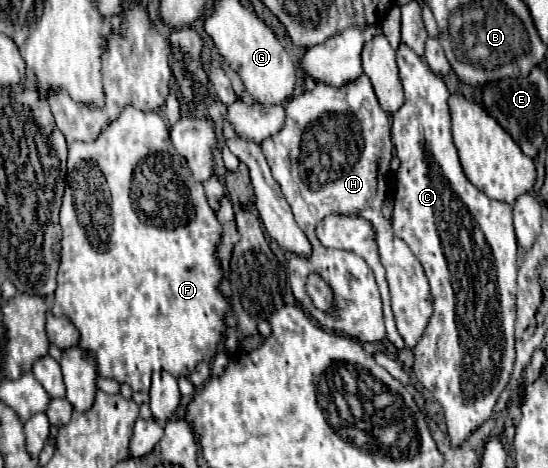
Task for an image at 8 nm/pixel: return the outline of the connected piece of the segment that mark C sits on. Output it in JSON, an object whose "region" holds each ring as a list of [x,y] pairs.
{"region":[[[400,42],[400,46],[396,48],[396,62],[400,68],[400,80],[404,86],[404,94],[406,94],[406,102],[404,106],[398,110],[398,114],[394,114],[394,124],[392,124],[392,142],[396,146],[396,156],[400,158],[400,170],[398,170],[398,184],[396,184],[396,198],[394,198],[394,214],[392,214],[392,228],[394,234],[398,238],[402,238],[412,254],[418,258],[418,262],[422,264],[428,284],[430,284],[430,296],[432,296],[432,316],[428,320],[428,326],[422,334],[422,338],[418,340],[418,344],[414,346],[414,374],[416,378],[422,382],[422,386],[426,390],[430,390],[434,394],[434,398],[438,398],[438,402],[442,404],[444,410],[444,418],[446,418],[446,426],[448,426],[448,434],[450,440],[454,444],[460,444],[464,438],[468,438],[470,432],[474,432],[490,414],[492,408],[500,396],[500,392],[504,390],[504,386],[510,380],[510,372],[512,372],[512,364],[514,364],[514,320],[516,320],[516,272],[518,272],[518,252],[516,252],[516,236],[514,236],[514,228],[512,228],[512,206],[504,204],[504,202],[496,202],[490,200],[486,194],[482,194],[462,172],[460,160],[458,160],[458,152],[452,140],[452,124],[450,124],[450,108],[448,108],[448,98],[450,92],[446,88],[446,84],[442,82],[440,76],[436,76],[426,62],[414,54],[414,50],[410,50],[404,42]]]}

